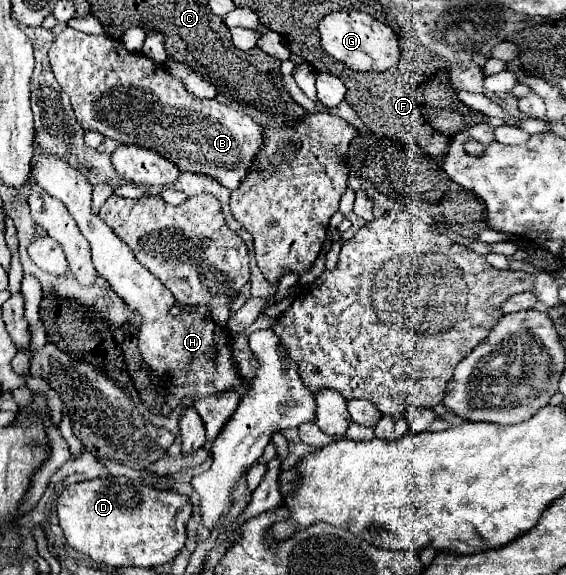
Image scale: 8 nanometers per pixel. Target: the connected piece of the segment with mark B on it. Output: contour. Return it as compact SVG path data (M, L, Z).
M64 28L54 38L48 56L58 84L70 96L74 116L82 130L94 130L106 138L118 140L120 144L136 144L160 152L160 156L172 160L182 172L212 176L228 190L238 188L246 178L248 168L262 146L262 128L246 112L234 110L216 100L196 98L184 88L182 80L168 72L164 64L156 64L144 54L128 52L122 40L106 34L84 34L74 28Z

